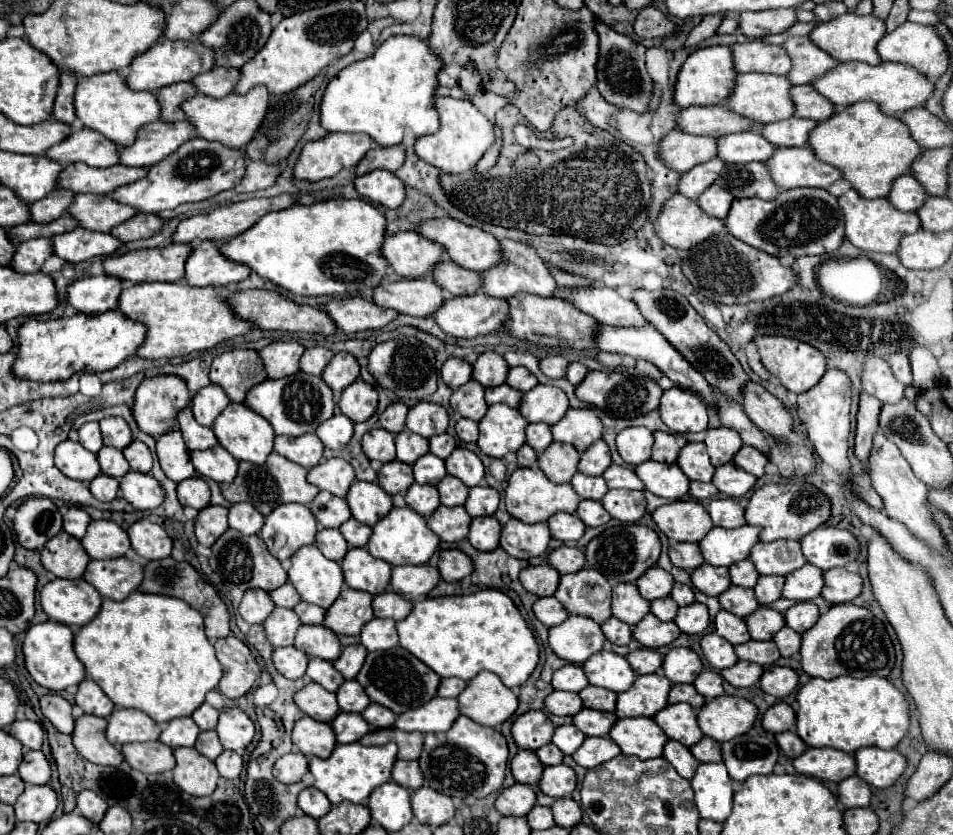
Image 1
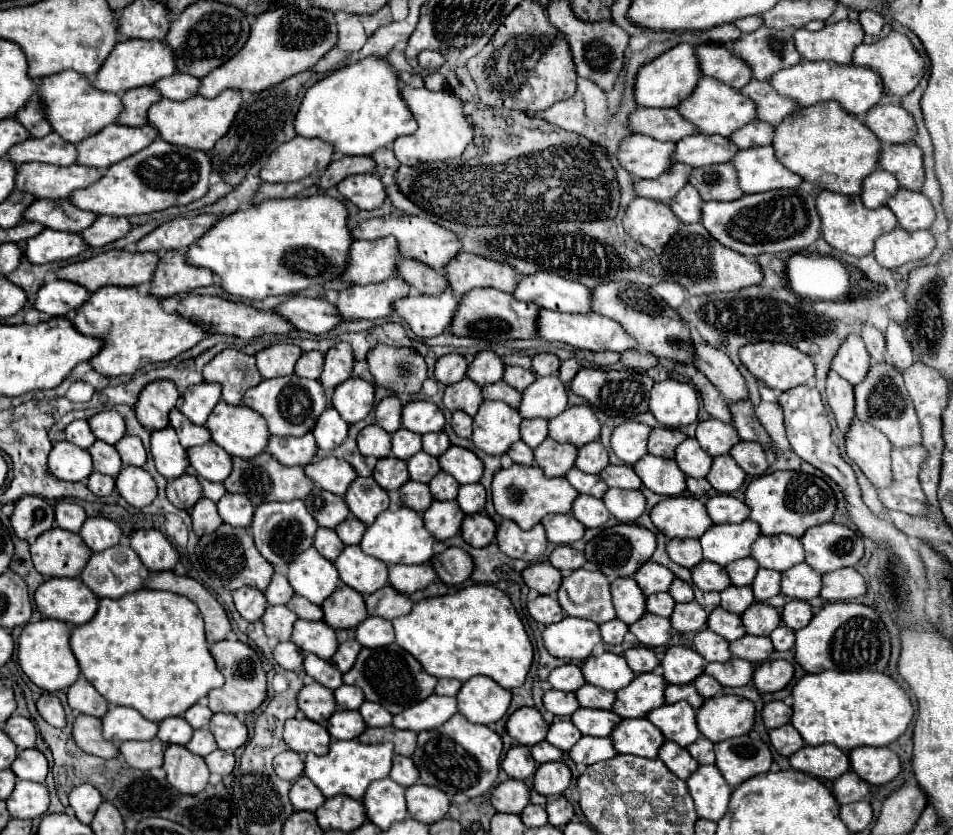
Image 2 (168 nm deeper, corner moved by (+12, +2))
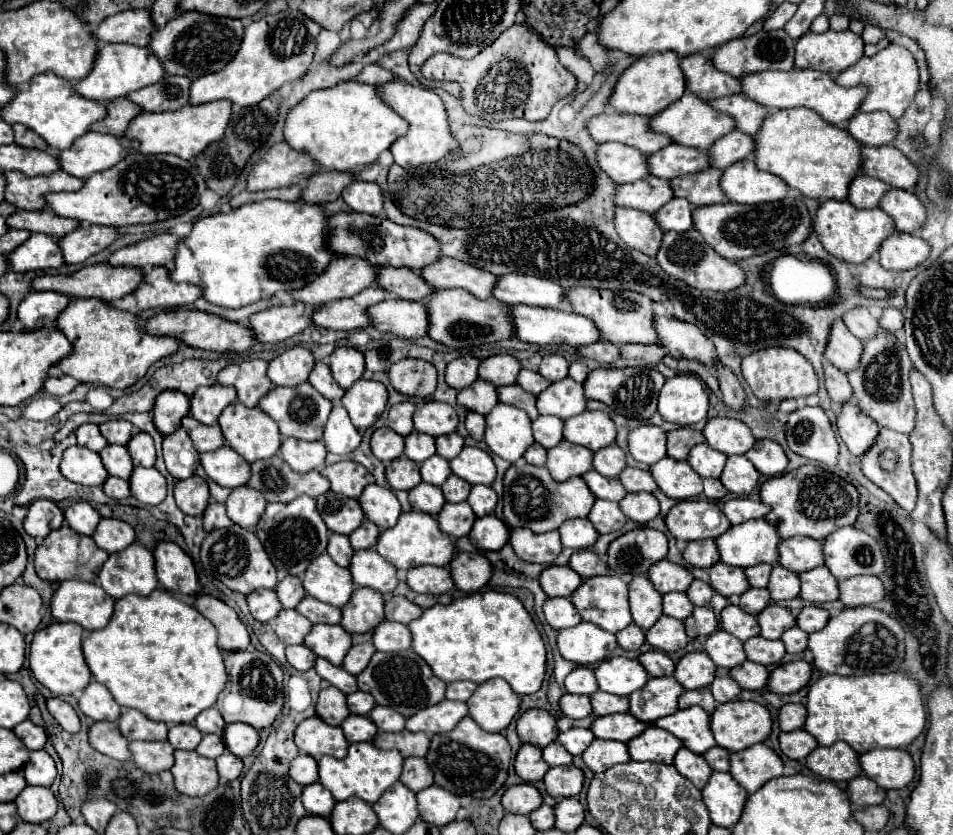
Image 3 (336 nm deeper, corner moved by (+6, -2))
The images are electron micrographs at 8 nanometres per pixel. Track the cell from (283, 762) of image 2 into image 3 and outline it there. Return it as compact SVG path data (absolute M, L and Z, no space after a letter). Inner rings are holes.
M298 754L298 758L290 762L290 774L302 786L314 784L314 782L318 782L318 764L312 756Z

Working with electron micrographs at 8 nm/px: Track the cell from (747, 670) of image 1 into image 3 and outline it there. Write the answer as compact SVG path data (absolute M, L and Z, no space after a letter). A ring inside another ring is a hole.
M746 660L744 664L730 670L730 676L744 688L744 690L760 690L766 686L770 672L756 662Z

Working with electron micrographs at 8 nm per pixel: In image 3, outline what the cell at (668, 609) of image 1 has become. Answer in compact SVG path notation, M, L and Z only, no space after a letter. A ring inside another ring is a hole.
M670 592L664 594L664 614L678 618L678 620L686 620L694 610L694 604L686 598L684 592Z

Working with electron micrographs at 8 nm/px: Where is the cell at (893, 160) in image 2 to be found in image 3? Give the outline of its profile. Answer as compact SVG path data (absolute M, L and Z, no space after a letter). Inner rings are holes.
M862 146L862 166L860 170L868 176L880 178L892 188L912 190L918 180L918 168L902 156L894 146Z

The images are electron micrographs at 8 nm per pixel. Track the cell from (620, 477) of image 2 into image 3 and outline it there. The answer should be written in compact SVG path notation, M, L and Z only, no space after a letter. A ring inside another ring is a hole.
M628 466L628 468L622 470L622 474L618 478L628 492L640 492L640 490L654 492L658 488L652 474L646 472L646 470L640 470L640 468L630 468Z

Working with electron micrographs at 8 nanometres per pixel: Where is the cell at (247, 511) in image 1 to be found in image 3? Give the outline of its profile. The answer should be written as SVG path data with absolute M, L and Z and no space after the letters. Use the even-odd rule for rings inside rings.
M248 486L234 488L226 500L228 516L234 524L242 528L254 528L266 508L266 498L258 490L250 490Z

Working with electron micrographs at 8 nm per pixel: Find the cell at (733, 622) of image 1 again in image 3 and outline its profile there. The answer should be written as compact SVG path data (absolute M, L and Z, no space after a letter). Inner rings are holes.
M726 606L722 610L722 628L730 634L760 634L760 626L756 616L748 614L740 606Z

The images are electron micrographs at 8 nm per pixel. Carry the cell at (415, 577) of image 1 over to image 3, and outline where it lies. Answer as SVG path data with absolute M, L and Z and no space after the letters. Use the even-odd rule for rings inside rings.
M416 566L408 572L406 578L412 592L426 592L426 594L446 594L454 590L454 580L450 576L448 568L436 568L436 566Z

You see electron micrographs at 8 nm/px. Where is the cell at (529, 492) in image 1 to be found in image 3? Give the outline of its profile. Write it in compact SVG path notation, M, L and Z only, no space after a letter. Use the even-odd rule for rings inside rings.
M524 464L524 466L510 466L506 476L504 476L504 520L510 528L530 528L536 534L542 532L550 532L562 526L562 522L570 520L570 518L586 518L596 502L596 496L592 496L592 492L588 490L586 482L582 478L568 478L566 482L556 482L548 470L544 466L532 466L532 464Z

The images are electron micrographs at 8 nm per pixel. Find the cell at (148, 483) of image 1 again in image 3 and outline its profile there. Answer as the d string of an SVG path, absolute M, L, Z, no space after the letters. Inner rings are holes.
M134 468L128 482L132 496L144 504L160 504L166 498L166 478L156 468Z

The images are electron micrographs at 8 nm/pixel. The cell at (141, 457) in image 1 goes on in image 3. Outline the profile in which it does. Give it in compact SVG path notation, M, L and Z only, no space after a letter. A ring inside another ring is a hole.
M138 432L128 444L126 444L134 466L154 466L156 462L156 450L154 450L154 440L146 432Z

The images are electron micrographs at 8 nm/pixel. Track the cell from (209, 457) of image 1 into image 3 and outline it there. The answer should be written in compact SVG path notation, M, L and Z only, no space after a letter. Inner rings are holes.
M222 446L216 452L200 454L200 460L206 474L220 486L238 488L250 480L250 464L230 446Z

